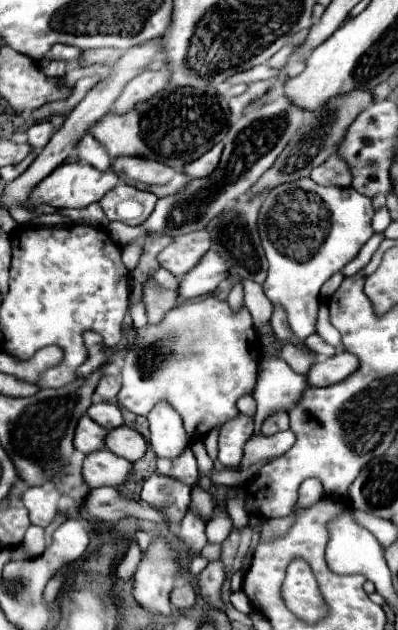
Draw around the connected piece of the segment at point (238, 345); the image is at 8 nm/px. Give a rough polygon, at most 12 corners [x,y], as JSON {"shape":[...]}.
{"shape":[[205,297],[137,331],[117,403],[187,435],[239,415],[261,357],[247,307]]}

